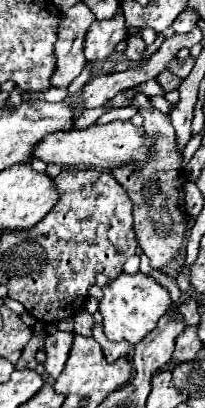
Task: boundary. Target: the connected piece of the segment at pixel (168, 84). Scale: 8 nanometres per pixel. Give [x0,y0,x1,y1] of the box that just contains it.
[157,68,181,94]

